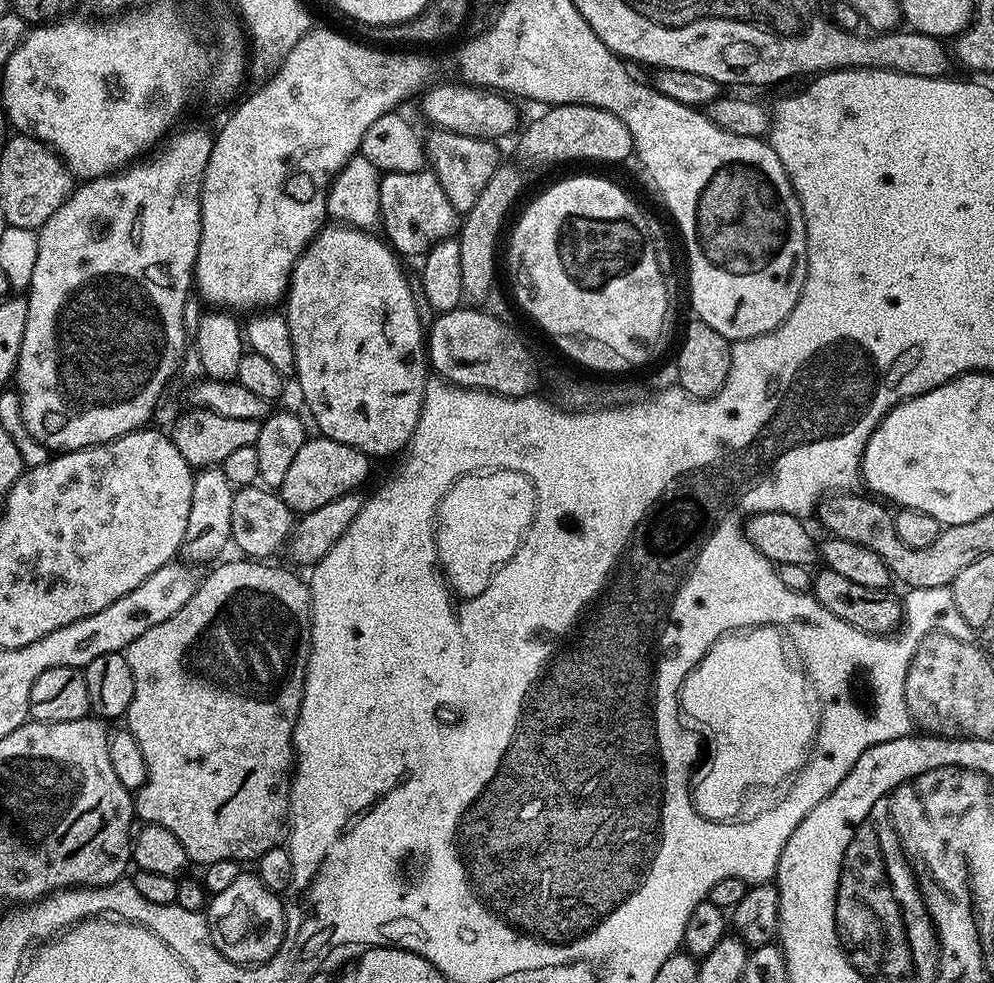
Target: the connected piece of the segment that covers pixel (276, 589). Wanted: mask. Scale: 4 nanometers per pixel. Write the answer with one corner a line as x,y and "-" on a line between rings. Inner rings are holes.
239,558
240,560
232,560
229,564
220,564
204,581
195,585
194,591
190,599
186,602
186,606
182,606
182,610
178,610
178,614
170,614
170,618
166,618
166,622
158,622
158,626
150,626
146,630
146,634
142,634
142,638
134,638
134,642
128,645
126,649
126,657
130,668
133,670
134,680
134,696
129,704
126,713
127,731
138,742
138,746
142,746
142,758
146,758
146,768
148,770
148,781
143,784
139,792
134,796
134,812
137,817
141,816
144,824
157,824
166,830
170,830
170,834
174,834
174,838
178,838
178,842
182,842
182,850
186,850
189,861
193,865
207,866
214,862
222,862
223,860
235,860
237,862
255,862
260,859
262,854
266,854
266,850
274,850
281,847
286,840
286,829
290,824
290,805
288,802
288,794
292,790
292,777
294,775
294,753
292,750
292,735
294,734
294,726
298,718
298,710
302,702
302,694
304,693
304,671
308,669
308,653
312,646
312,599
310,598
310,590
307,583
302,579
299,580
292,572
287,572
284,568
275,568
274,565
268,564
272,562
257,562
252,558

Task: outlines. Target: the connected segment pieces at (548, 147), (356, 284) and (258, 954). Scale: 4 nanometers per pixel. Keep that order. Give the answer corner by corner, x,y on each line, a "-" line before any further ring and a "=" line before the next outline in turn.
562,103
545,109
546,112
525,130
520,140
520,156
526,163
546,166
576,160
620,162
633,155
635,148
630,130
620,118
588,104
=
332,227
336,228
321,228
305,249
286,293
286,323
296,358
294,380
300,383
304,404
313,422
320,427
319,435
354,446
370,458
403,453
418,426
424,386
430,379
426,328
420,325
416,300
393,249
357,228
=
248,870
241,871
240,876
226,886
226,890
215,893
207,901
206,915
214,946
218,946
227,960
233,960
236,964
265,964
284,941
284,905
285,901
277,893
271,892
259,876

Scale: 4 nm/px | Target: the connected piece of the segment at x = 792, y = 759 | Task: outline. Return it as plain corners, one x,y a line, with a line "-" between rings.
764,620
758,628
746,624
726,628
723,638
712,642
708,658
700,658
698,672
686,686
684,702
688,712
706,722
716,734
714,764
693,762
689,765
688,776
685,776
685,791
700,820
719,827
743,827
753,825
755,820
778,810
808,768
809,764
798,762
810,732
812,744
819,744
823,713
826,711
818,690
814,690
808,681
795,639
786,626

